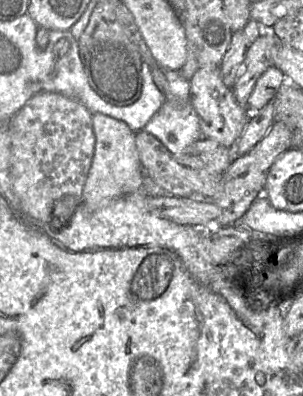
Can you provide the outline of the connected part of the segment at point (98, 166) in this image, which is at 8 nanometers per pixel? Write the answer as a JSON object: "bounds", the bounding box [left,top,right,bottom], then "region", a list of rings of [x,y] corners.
{"bounds":[82,113,145,211],"region":[[[95,113],[92,115],[95,149],[92,163],[83,187],[82,205],[88,211],[97,211],[113,200],[138,191],[145,173],[135,144],[135,132],[126,123]]]}

